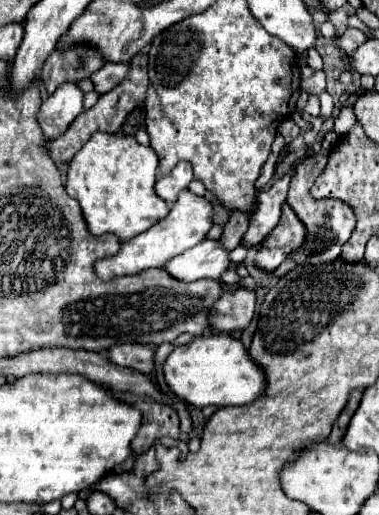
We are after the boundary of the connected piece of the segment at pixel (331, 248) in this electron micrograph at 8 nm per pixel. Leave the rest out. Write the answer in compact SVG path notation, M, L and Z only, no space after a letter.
M316 161L300 163L296 167L296 175L290 181L290 191L288 191L288 197L286 197L286 201L294 209L296 217L306 225L306 241L290 255L290 259L296 261L296 265L306 265L306 261L310 265L336 261L336 257L342 251L342 245L348 241L348 237L350 237L350 233L354 231L354 225L356 225L356 217L354 217L354 211L350 209L350 205L346 205L342 201L334 201L334 199L316 201L316 199L310 197L308 189L316 181L318 173L322 173L322 167Z

